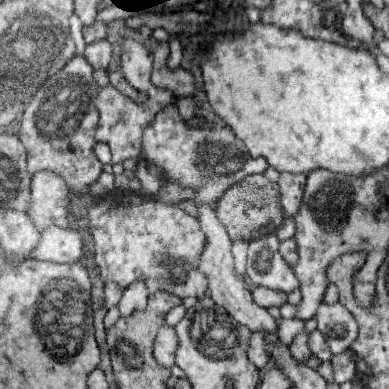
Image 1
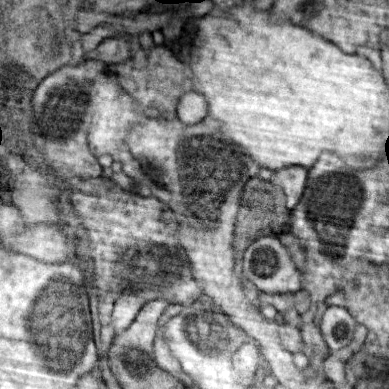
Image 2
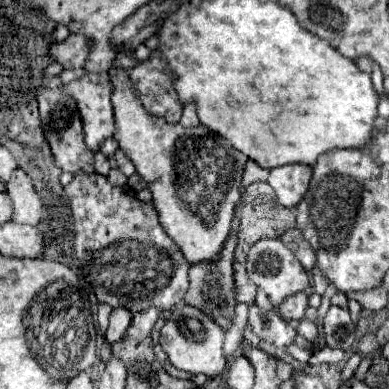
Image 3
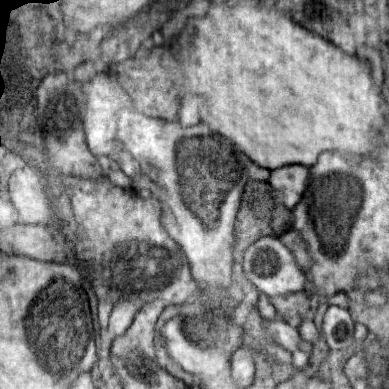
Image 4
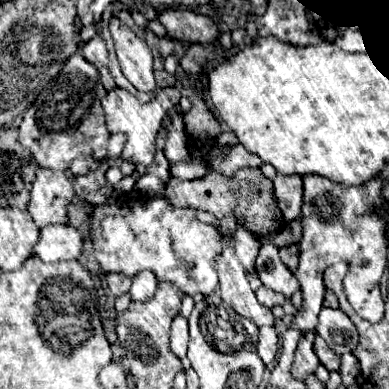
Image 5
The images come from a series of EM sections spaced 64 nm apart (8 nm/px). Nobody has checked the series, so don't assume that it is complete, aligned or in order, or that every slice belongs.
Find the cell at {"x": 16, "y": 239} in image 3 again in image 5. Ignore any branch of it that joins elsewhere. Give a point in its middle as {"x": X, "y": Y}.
{"x": 56, "y": 242}

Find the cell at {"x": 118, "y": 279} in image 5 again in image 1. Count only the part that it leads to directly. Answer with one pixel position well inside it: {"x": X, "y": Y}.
{"x": 112, "y": 292}

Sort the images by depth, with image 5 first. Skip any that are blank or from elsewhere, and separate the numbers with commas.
5, 1, 2, 4, 3

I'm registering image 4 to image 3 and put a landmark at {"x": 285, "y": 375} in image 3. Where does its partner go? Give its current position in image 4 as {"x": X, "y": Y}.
{"x": 285, "y": 375}

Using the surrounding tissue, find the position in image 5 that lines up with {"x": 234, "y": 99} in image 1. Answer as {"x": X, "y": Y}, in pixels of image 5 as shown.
{"x": 229, "y": 99}

